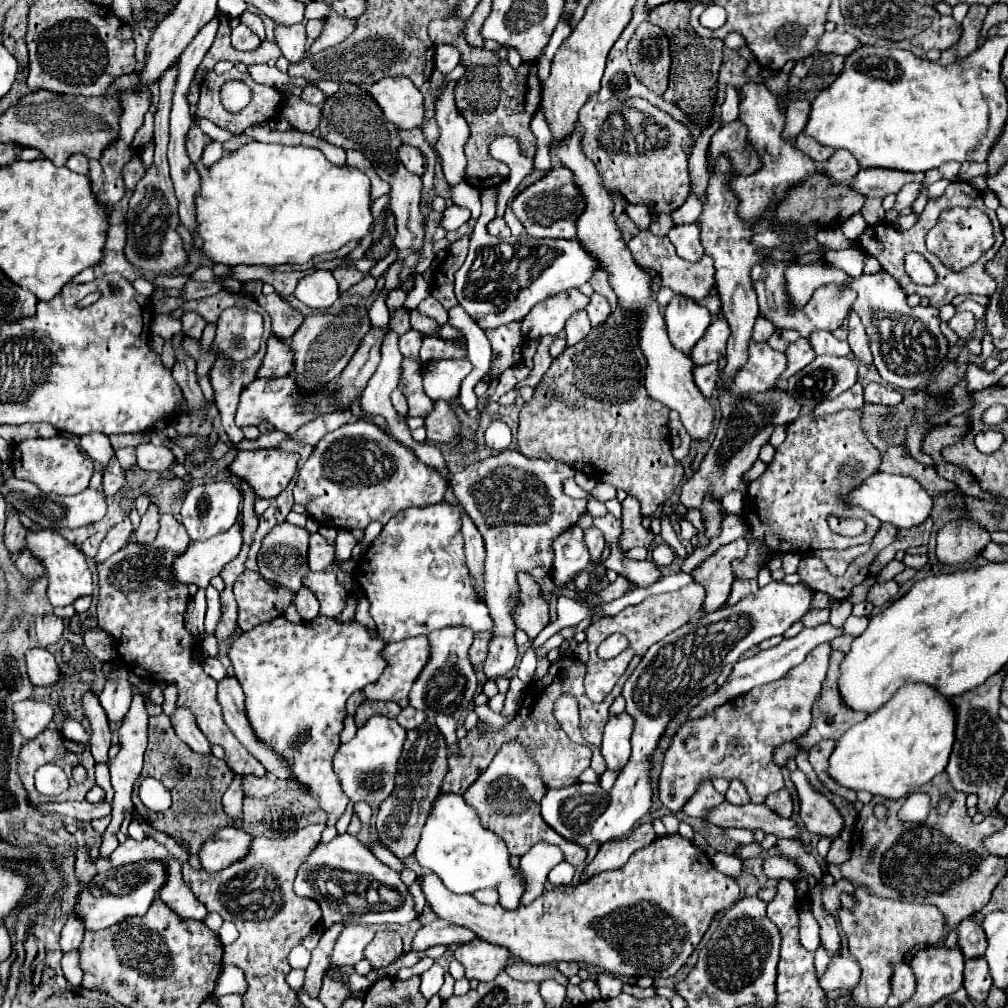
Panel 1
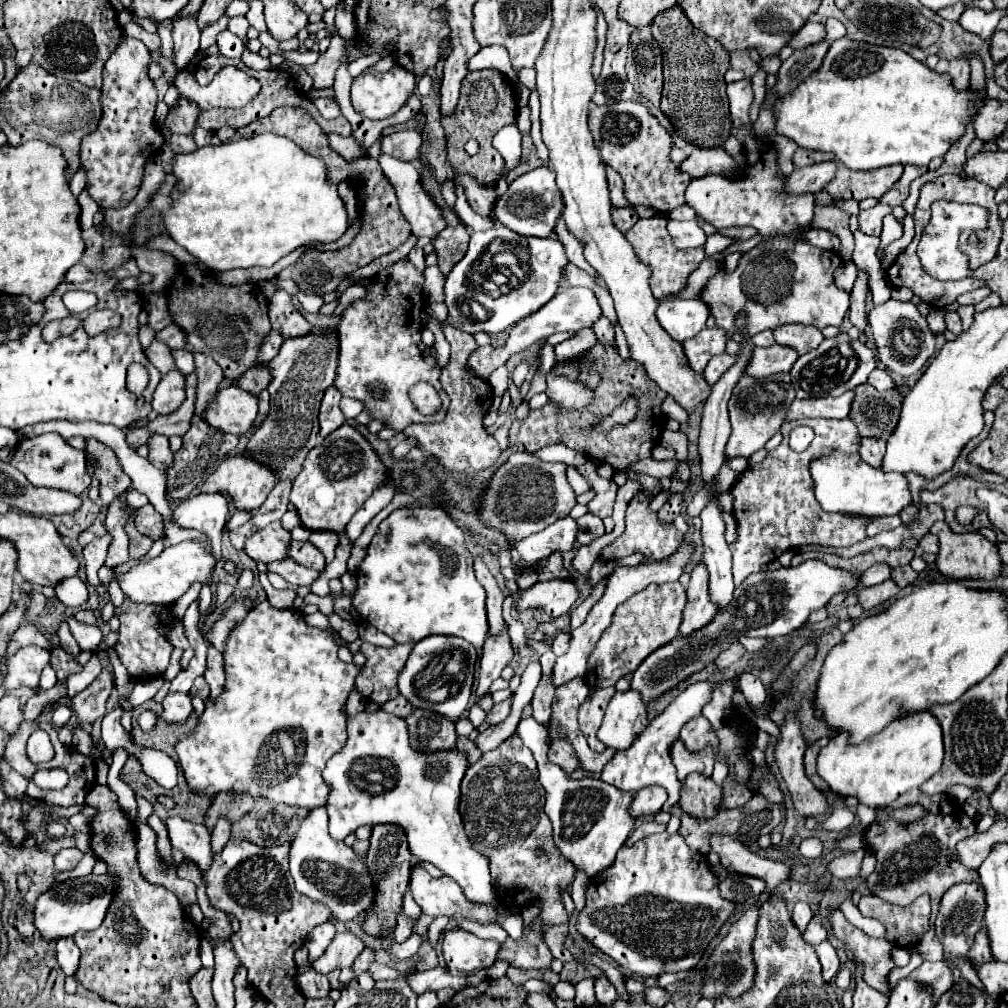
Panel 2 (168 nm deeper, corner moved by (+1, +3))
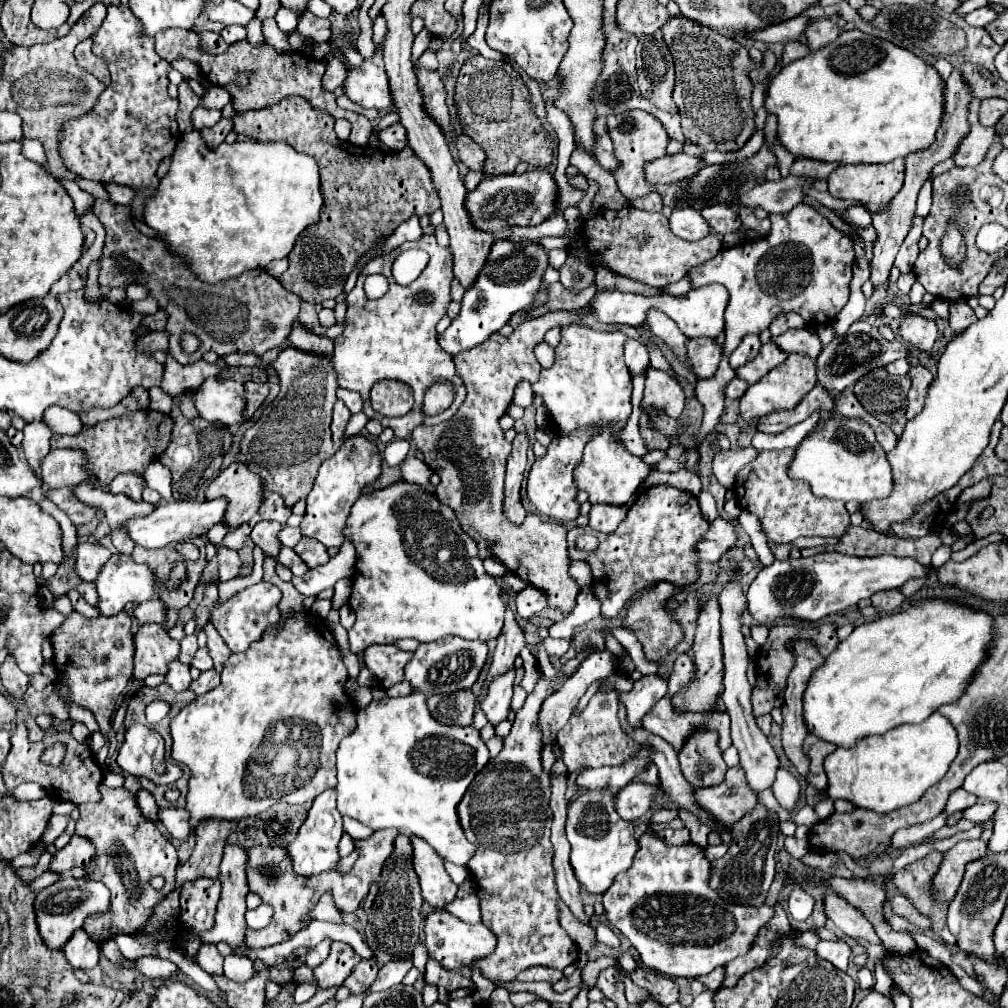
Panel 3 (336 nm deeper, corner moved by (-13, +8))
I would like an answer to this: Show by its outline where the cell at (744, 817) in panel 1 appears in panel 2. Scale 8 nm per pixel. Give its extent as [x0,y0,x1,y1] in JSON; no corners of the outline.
[678,774,722,820]

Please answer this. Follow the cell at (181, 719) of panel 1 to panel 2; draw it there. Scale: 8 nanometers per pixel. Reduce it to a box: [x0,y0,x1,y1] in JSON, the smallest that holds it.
[162,694,192,724]

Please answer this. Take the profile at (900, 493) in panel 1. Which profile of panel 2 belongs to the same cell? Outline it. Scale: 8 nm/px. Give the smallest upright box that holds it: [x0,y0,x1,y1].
[810,452,914,516]

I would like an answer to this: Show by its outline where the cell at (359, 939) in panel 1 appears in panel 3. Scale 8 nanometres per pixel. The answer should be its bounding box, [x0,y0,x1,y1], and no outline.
[314,943,360,989]

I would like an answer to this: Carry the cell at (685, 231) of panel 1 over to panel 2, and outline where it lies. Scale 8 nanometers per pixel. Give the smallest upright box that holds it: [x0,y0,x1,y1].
[668,220,706,250]

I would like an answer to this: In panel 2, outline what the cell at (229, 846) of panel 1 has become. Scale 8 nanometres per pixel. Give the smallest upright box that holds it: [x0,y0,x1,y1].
[166,816,212,873]

